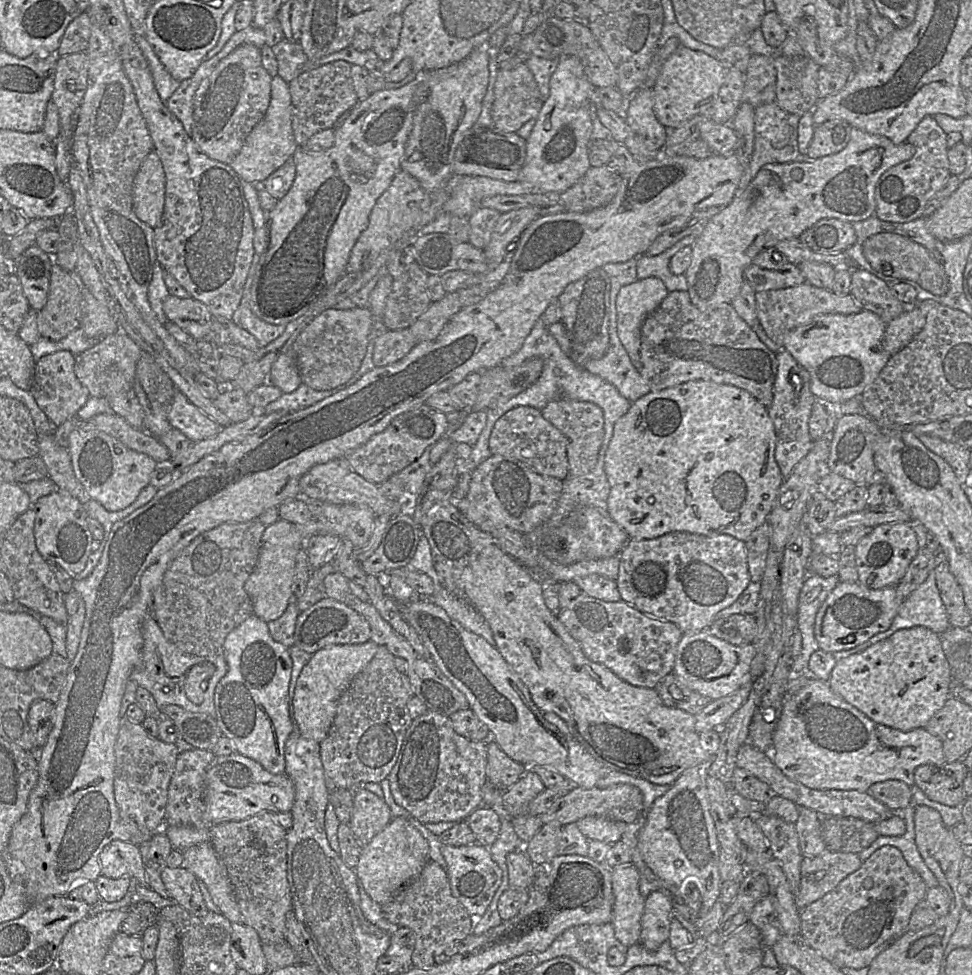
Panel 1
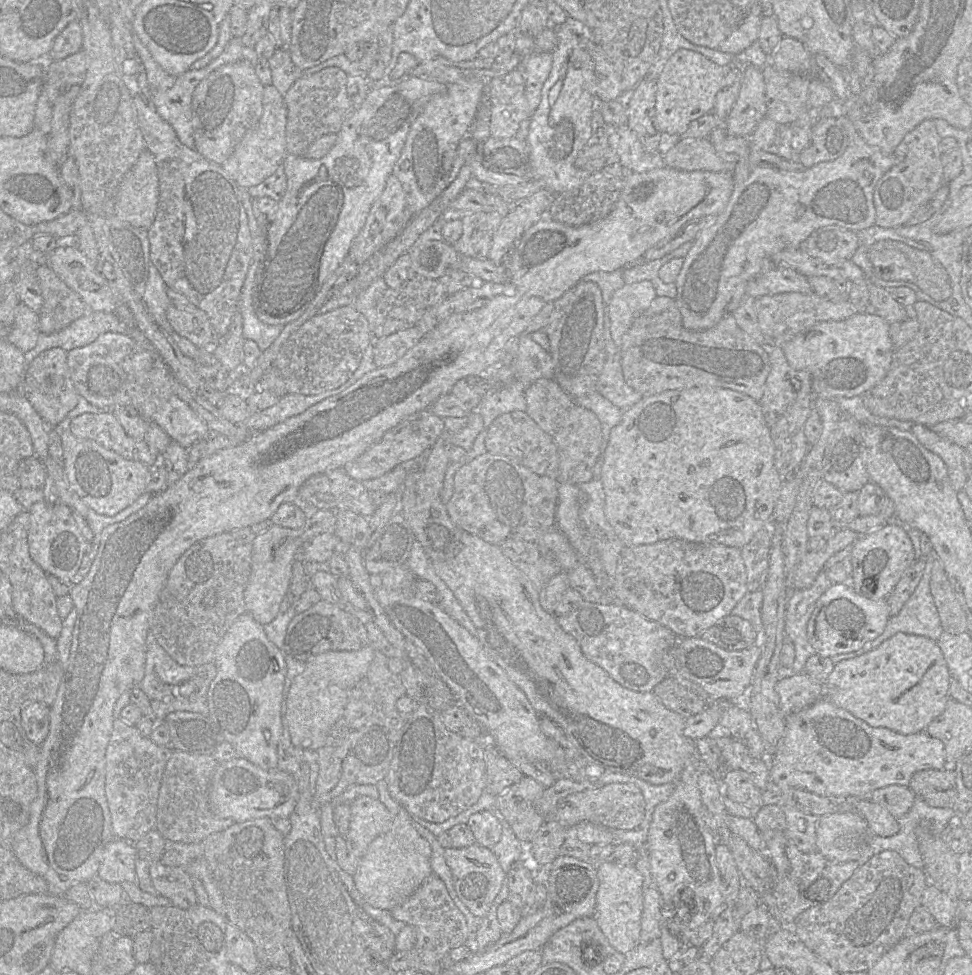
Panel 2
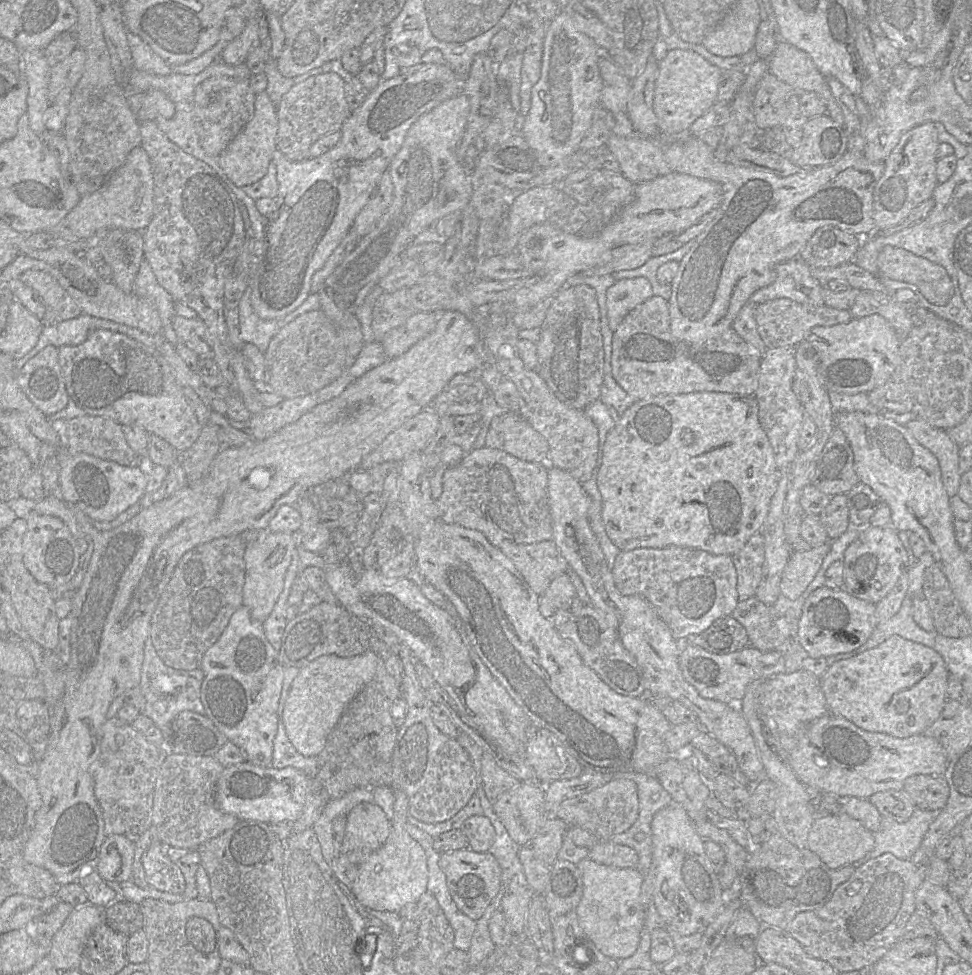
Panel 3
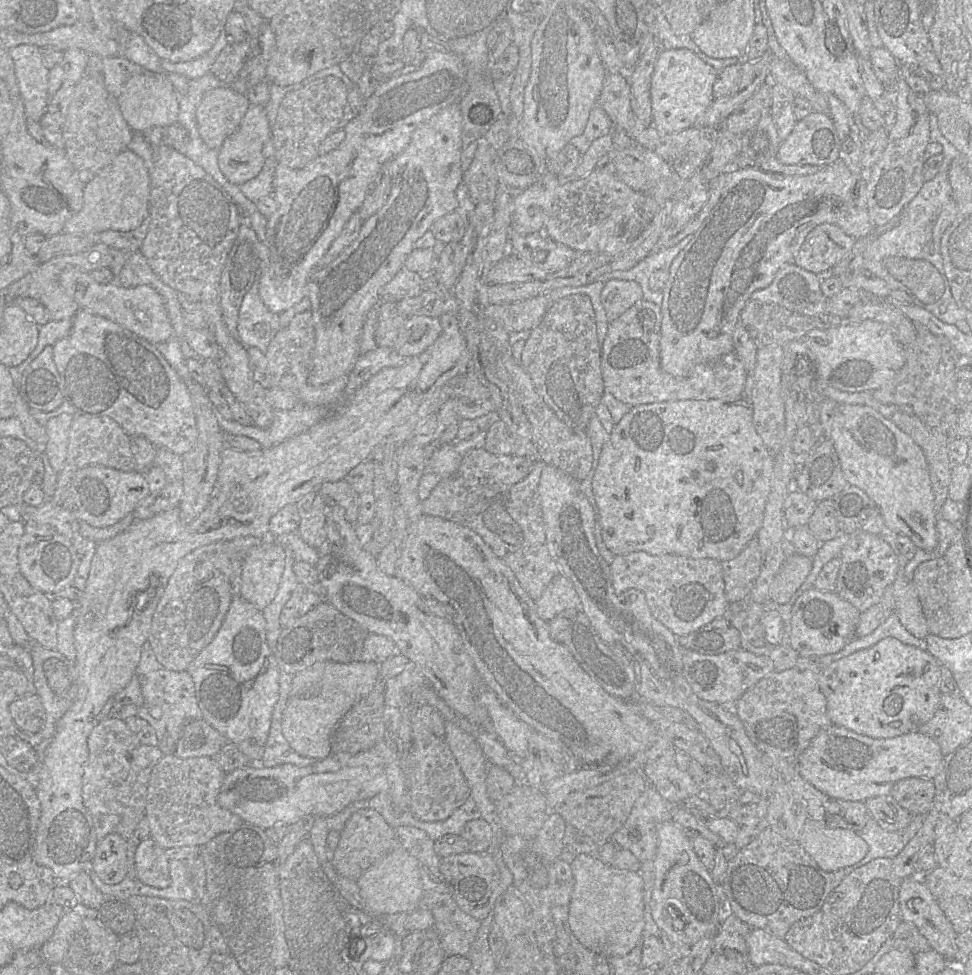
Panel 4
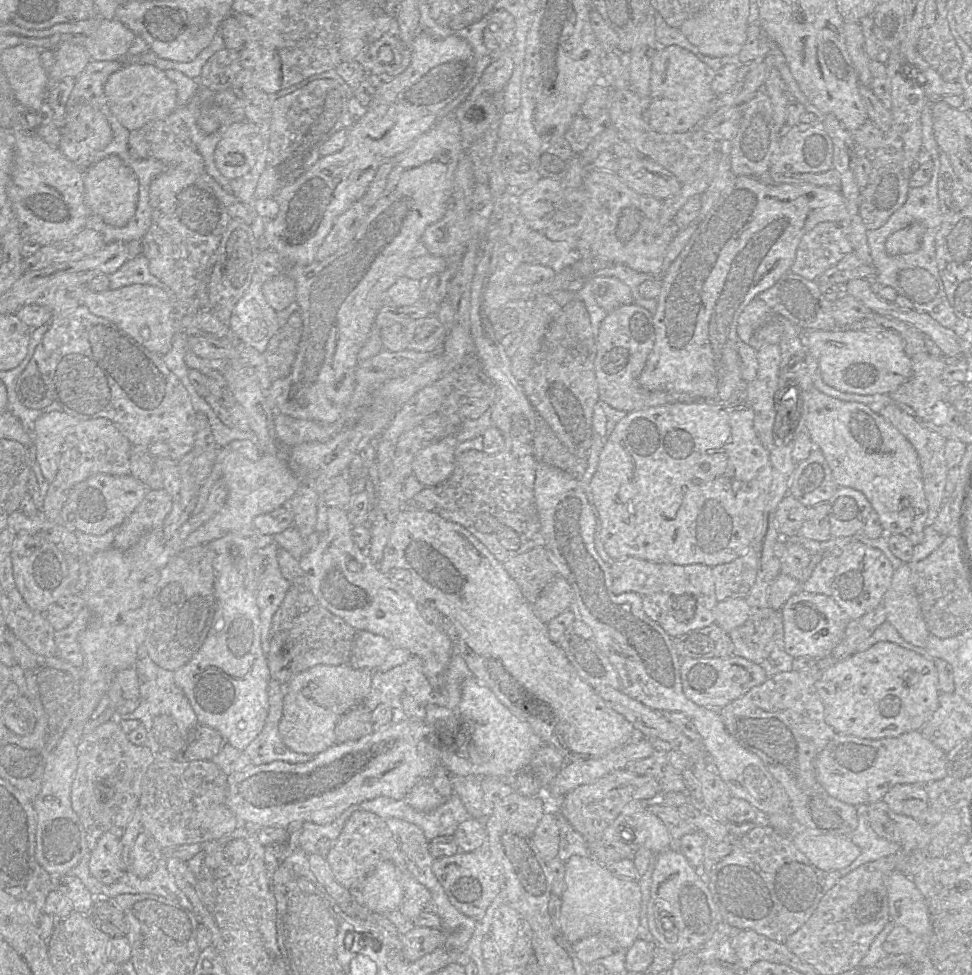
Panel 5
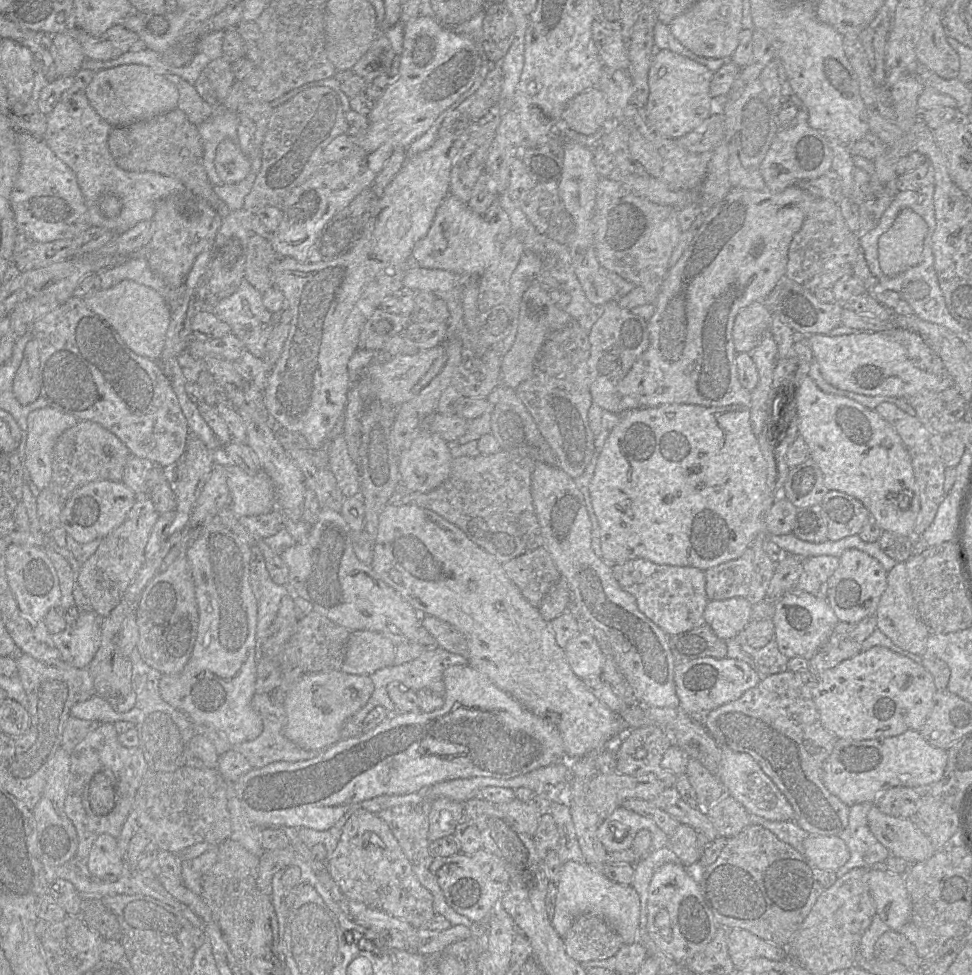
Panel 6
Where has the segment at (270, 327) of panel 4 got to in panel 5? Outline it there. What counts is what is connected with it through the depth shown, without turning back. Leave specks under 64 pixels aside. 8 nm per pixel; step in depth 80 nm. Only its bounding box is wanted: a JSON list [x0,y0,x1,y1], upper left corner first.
[227,272,279,353]

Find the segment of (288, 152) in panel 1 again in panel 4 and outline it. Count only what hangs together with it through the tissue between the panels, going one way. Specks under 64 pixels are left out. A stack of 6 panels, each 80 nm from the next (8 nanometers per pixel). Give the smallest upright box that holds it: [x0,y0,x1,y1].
[218,104,272,185]

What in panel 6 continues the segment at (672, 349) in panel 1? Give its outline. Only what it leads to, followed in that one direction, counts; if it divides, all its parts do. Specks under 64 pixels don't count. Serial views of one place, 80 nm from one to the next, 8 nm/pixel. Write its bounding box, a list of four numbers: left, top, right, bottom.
[588,300,649,415]

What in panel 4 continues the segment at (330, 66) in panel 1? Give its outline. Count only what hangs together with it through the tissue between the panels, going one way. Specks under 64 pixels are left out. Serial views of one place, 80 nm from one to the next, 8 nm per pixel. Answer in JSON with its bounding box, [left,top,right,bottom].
[272,76,354,169]

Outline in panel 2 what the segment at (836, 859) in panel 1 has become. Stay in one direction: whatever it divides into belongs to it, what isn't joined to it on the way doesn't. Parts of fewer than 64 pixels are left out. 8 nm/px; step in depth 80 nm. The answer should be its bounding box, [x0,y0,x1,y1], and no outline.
[767,841,859,927]

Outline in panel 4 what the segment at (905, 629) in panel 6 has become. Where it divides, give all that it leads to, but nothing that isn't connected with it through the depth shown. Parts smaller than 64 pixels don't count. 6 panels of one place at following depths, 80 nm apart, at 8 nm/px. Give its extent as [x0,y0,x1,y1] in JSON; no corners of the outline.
[892,569,929,639]

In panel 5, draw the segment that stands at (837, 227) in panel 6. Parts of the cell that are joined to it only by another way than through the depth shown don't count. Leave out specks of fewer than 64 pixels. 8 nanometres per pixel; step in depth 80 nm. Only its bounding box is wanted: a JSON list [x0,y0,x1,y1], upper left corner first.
[790,221,852,280]

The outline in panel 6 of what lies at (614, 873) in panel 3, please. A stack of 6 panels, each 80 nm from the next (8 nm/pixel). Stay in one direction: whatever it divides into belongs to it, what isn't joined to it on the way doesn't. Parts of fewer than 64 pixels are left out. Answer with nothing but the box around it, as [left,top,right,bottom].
[550,861,640,945]

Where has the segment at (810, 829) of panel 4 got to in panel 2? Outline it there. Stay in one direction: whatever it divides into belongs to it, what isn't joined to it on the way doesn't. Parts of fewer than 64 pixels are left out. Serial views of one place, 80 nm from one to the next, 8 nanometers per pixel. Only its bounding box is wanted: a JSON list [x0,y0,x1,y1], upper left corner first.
[816,813,872,863]

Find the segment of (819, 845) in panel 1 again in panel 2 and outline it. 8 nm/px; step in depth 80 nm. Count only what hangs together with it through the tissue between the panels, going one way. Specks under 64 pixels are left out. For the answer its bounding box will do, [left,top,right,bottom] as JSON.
[780,804,820,853]

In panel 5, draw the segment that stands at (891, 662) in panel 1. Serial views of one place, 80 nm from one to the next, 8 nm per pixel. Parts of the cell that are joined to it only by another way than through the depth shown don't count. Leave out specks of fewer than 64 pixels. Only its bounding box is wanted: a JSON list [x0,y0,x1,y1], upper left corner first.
[815,642,938,739]

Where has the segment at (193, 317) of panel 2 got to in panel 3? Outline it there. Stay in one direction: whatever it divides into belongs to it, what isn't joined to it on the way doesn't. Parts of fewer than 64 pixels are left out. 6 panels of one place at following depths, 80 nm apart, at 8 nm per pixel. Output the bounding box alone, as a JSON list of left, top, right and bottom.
[173,315,213,358]

